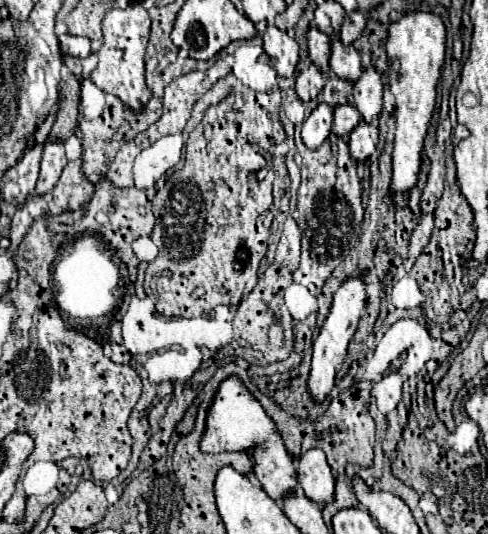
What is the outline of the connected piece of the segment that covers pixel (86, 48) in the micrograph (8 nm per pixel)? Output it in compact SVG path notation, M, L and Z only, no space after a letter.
M60 34L58 40L60 40L60 52L62 52L62 56L80 56L80 58L90 56L90 40L88 38Z

